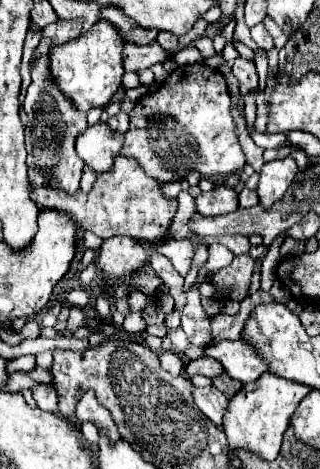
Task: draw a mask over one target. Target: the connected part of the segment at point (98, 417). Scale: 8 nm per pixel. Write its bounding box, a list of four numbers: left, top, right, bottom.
[76,391,120,441]

